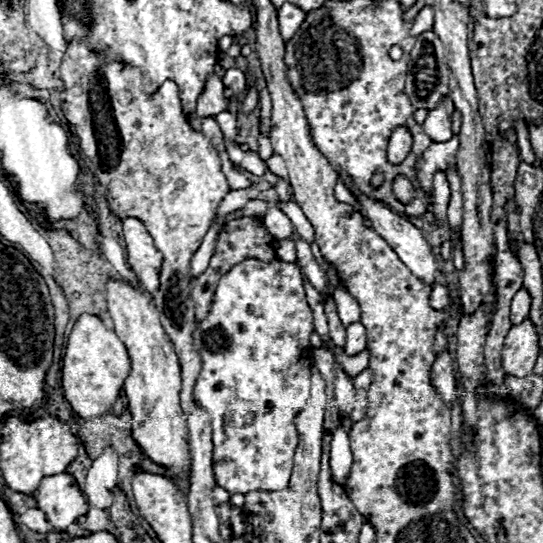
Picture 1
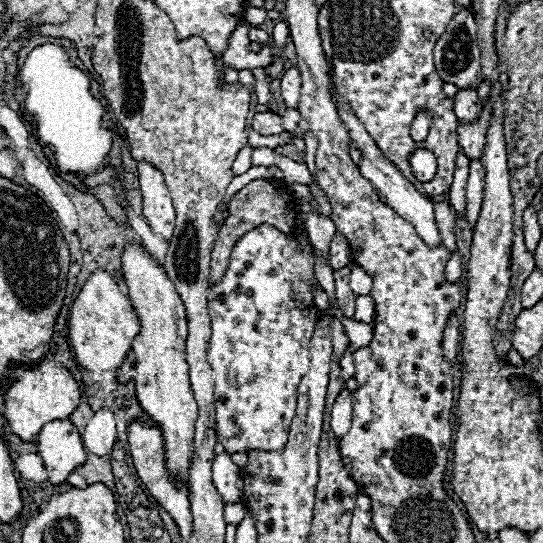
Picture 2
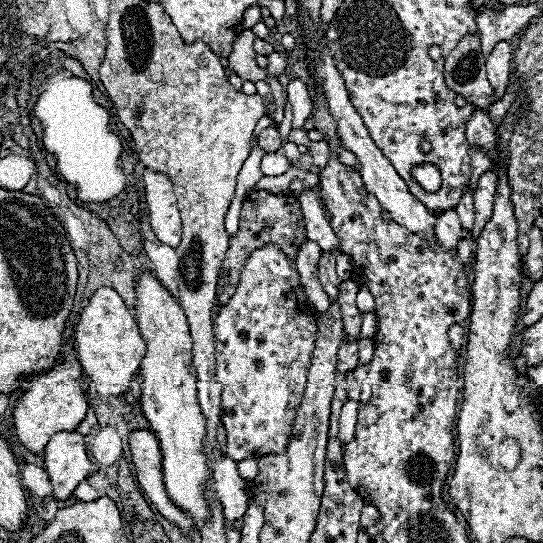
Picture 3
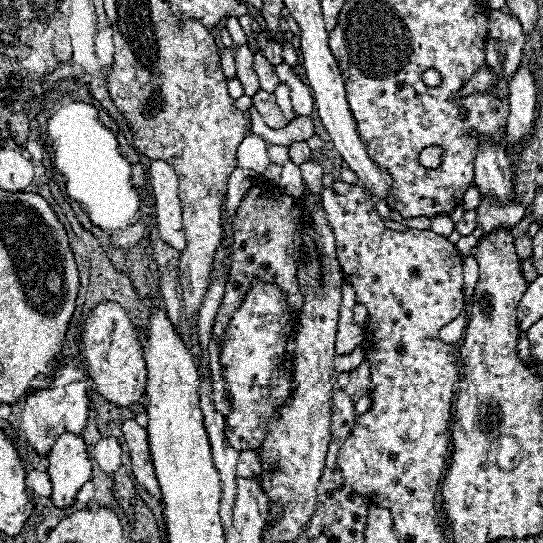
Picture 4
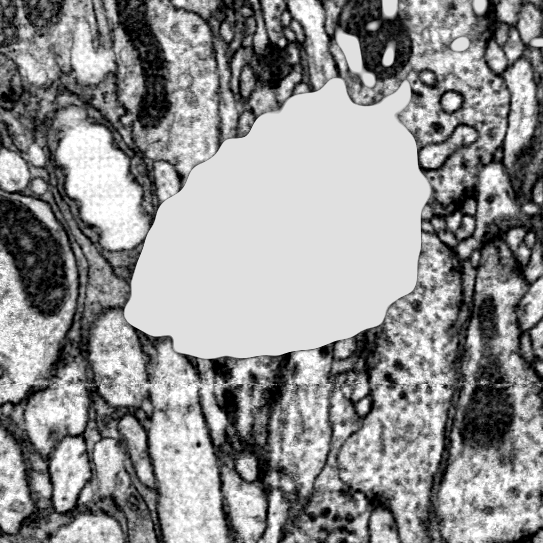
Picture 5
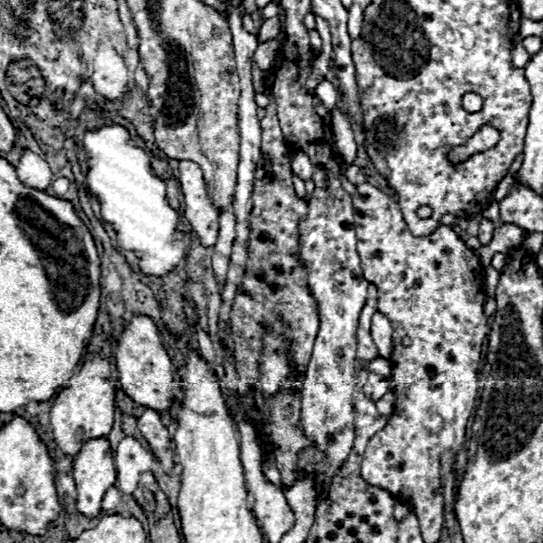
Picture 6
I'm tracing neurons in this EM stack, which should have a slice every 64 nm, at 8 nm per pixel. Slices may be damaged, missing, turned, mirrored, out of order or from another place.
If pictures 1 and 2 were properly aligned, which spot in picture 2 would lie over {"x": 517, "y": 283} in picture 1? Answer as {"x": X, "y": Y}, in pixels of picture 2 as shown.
{"x": 530, "y": 266}

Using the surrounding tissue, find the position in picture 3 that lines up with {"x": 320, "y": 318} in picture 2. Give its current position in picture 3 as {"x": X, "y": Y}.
{"x": 326, "y": 330}

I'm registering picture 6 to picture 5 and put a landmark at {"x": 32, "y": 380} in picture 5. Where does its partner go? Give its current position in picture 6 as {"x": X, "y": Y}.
{"x": 55, "y": 379}

